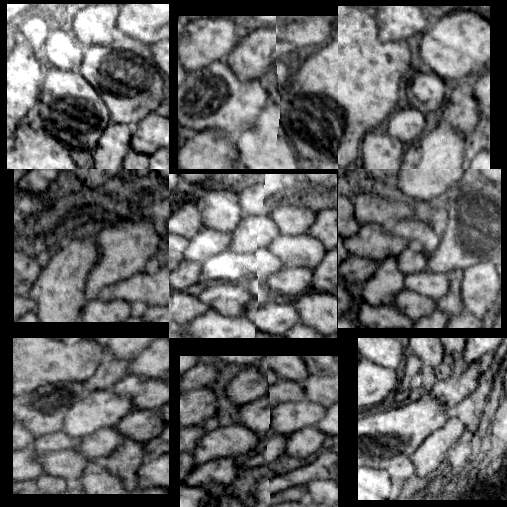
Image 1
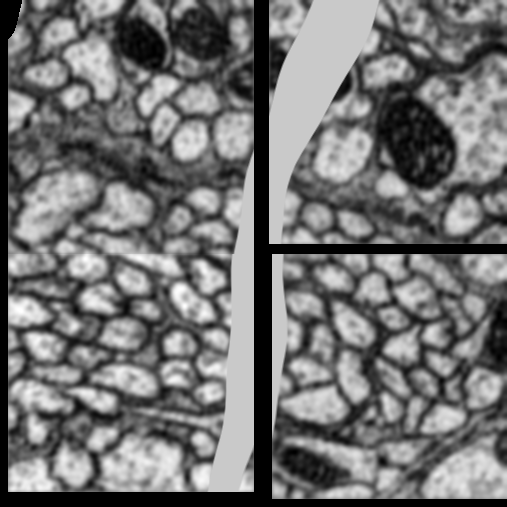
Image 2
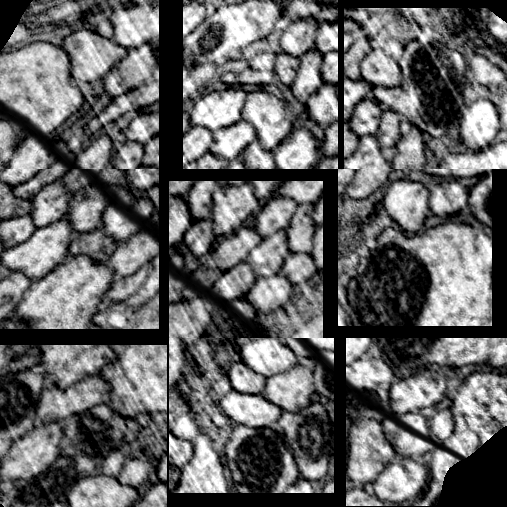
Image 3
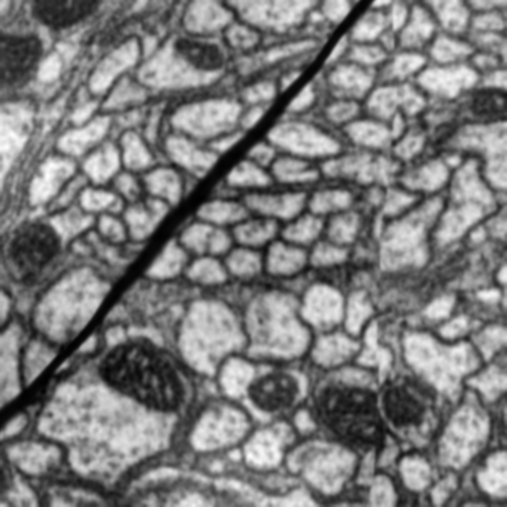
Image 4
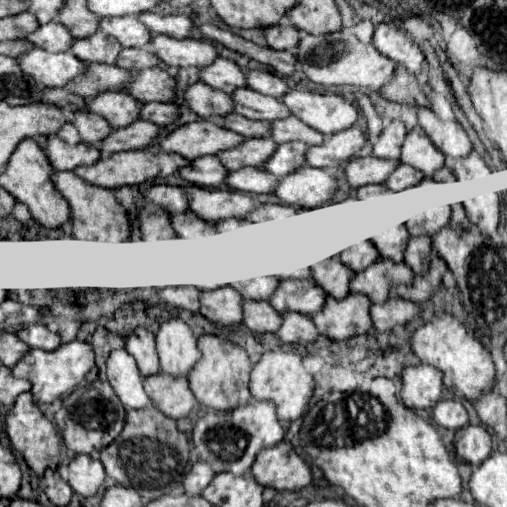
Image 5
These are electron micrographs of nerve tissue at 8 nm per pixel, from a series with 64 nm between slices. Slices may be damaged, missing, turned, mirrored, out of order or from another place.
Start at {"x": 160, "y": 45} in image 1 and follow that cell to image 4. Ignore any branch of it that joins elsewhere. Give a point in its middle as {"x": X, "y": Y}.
{"x": 303, "y": 422}

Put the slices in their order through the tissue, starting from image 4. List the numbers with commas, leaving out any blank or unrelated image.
4, 5, 1, 2, 3

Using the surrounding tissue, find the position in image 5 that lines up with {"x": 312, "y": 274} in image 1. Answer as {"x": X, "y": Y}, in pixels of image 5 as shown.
{"x": 318, "y": 274}

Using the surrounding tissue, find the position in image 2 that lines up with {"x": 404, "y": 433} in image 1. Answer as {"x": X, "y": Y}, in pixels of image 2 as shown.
{"x": 326, "y": 465}

